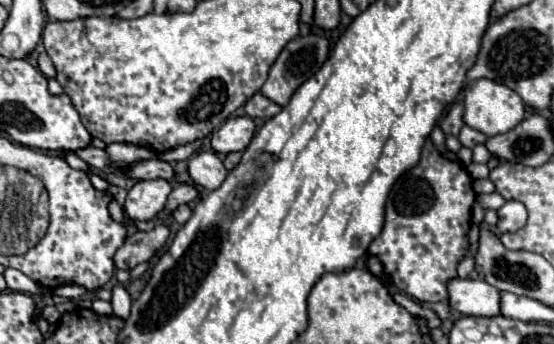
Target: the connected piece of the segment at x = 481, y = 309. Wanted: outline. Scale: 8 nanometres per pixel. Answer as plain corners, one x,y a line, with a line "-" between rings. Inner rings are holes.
454,278
448,282
450,308
464,316
500,316
500,292
484,280

